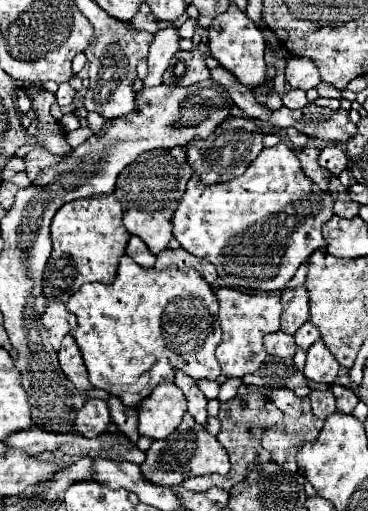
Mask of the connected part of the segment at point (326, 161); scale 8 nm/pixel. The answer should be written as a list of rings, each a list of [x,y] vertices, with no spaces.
[[[327,146],[321,150],[319,166],[327,168],[333,176],[339,176],[347,168],[347,164],[349,164],[349,158],[339,146]]]

